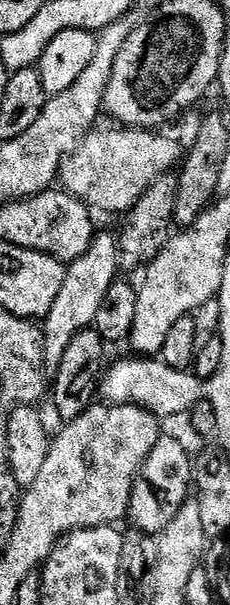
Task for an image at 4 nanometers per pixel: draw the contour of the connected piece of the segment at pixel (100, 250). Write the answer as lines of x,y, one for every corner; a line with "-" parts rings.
94,233
93,243
79,256
79,260
68,263
63,280
63,288
59,288
59,296
55,296
55,304
51,304
51,312
43,320
45,336
45,368
55,372
59,368
59,360
63,360
63,352
67,352
67,344
75,340
81,330
88,330
95,320
95,312
99,312
99,304
103,304
103,296
107,296
107,288
119,278
119,242
109,234

